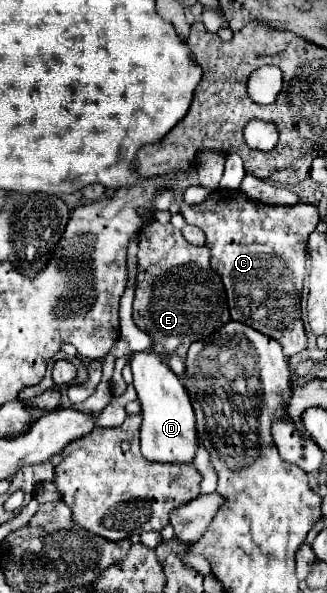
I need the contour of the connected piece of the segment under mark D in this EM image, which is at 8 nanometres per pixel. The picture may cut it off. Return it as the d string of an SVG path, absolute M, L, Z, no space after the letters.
M151 351L133 355L131 359L133 385L141 403L141 455L157 463L193 463L199 449L199 435L195 427L195 413L189 395L179 377L169 365Z

